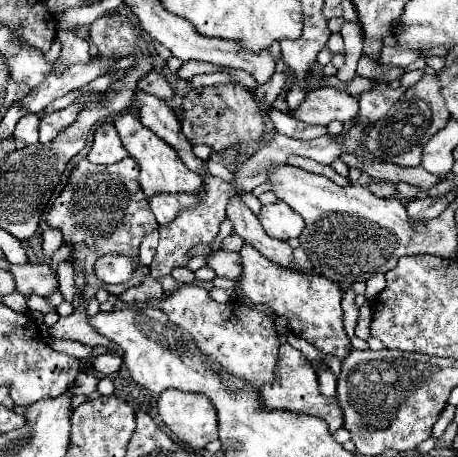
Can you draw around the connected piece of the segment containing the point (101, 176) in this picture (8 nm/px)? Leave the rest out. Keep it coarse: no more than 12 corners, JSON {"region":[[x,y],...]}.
{"region":[[131,157],[81,159],[45,221],[73,247],[85,275],[83,307],[105,285],[93,265],[107,253],[135,257],[157,225]]}

